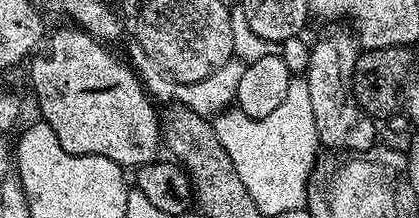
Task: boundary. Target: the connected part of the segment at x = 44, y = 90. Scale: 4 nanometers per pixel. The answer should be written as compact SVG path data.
M70 27L74 29L58 29L54 34L47 36L44 41L44 48L41 51L34 53L29 58L28 66L30 65L30 85L34 88L33 100L37 102L42 112L41 120L47 125L51 125L58 132L58 138L61 139L62 145L70 153L76 155L84 155L91 153L92 155L105 155L108 159L112 159L116 164L123 167L137 167L139 165L151 165L160 157L160 113L156 108L155 102L152 100L149 93L146 92L145 85L142 84L138 74L129 64L126 65L122 61L117 61L112 54L109 53L107 46L99 41L93 33L81 28Z

